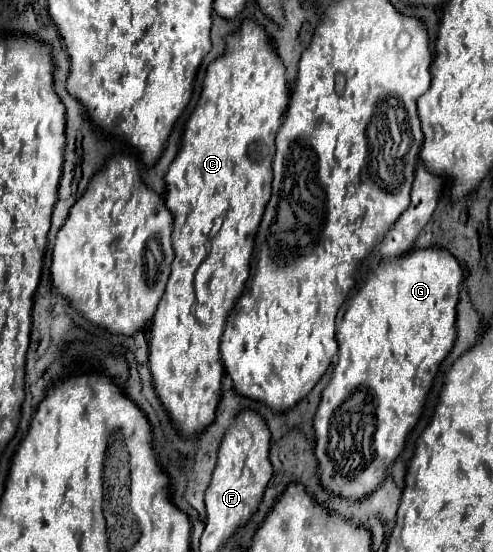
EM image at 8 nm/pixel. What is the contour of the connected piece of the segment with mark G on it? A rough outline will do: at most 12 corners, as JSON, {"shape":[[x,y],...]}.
{"shape":[[445,249],[381,261],[337,323],[321,483],[379,487],[455,341]]}

